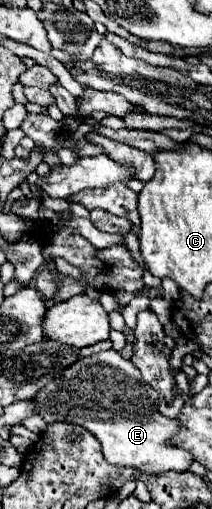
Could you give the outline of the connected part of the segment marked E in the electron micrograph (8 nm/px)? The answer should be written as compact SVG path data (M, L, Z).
M106 350L80 358L64 368L32 402L36 404L36 414L42 416L46 424L70 422L94 434L108 464L130 466L148 474L188 470L194 458L190 458L186 450L176 450L176 446L166 444L178 432L178 420L164 418L158 412L156 396L158 392L142 380L130 360L124 360L116 350Z

